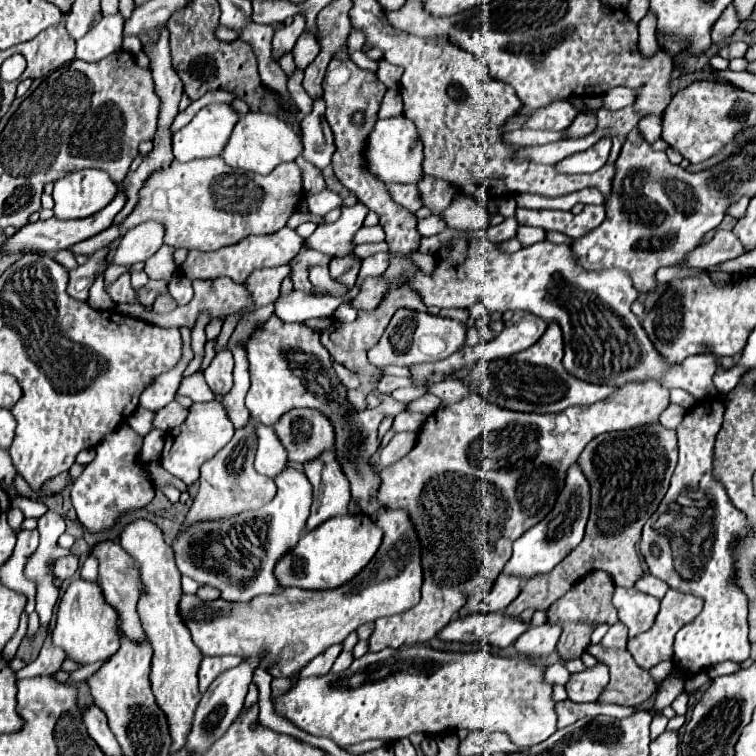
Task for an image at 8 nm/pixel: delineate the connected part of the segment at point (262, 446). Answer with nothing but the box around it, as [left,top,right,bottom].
[254,423,288,479]

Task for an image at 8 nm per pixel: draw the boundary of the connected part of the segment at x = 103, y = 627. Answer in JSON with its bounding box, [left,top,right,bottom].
[52,579,120,665]

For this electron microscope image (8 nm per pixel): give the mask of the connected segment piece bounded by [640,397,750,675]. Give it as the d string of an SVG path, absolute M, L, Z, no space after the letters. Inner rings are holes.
M706 397L698 401L684 417L684 421L678 425L678 465L672 475L672 483L668 493L664 495L662 503L658 505L656 513L648 519L642 531L642 541L640 541L640 553L644 555L648 569L654 577L666 581L672 589L684 591L698 595L706 601L700 617L696 617L694 623L690 623L684 633L676 633L674 639L673 663L686 675L696 675L700 671L706 671L708 667L722 663L722 661L734 661L742 663L750 657L750 641L748 641L748 601L746 595L732 583L732 573L734 573L734 551L732 551L732 541L740 535L746 533L746 517L742 511L738 511L728 495L724 485L714 477L712 473L712 449L714 449L714 439L722 427L726 411L726 401L722 397ZM686 499L686 509L678 509L676 501Z

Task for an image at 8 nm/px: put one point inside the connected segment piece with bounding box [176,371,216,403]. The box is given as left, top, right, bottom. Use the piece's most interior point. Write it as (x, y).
(195, 387)

